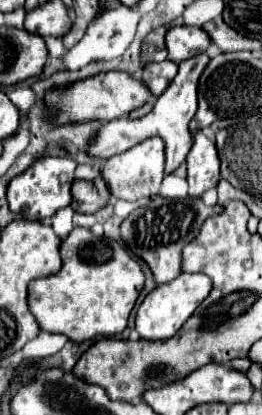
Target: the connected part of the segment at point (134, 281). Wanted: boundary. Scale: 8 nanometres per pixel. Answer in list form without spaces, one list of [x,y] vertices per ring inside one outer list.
[[[76,227],[60,247],[62,269],[56,275],[34,279],[28,287],[28,303],[42,331],[62,333],[74,343],[98,335],[118,335],[126,329],[128,315],[144,287],[142,267],[120,247],[116,239],[94,239],[90,229]]]

